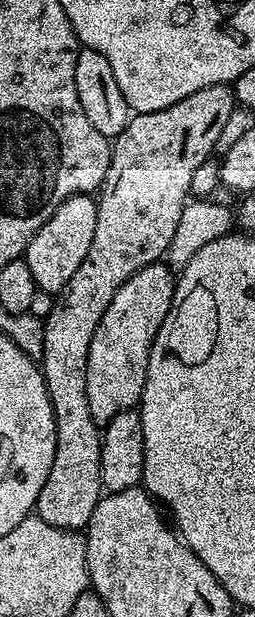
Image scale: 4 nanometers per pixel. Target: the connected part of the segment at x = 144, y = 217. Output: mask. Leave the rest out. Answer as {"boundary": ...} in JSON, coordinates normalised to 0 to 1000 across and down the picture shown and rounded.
{"boundary":[[[906,138],[804,141],[788,147],[757,147],[757,154],[710,160],[710,167],[678,167],[678,173],[647,173],[612,183],[525,185],[498,198],[490,212],[447,224],[427,277],[380,313],[380,374],[365,374],[365,394],[349,394],[349,413],[333,413],[286,452],[271,452],[271,459],[255,459],[247,470],[212,483],[192,511],[169,522],[161,596],[216,668],[216,736],[208,757],[192,757],[192,776],[176,776],[176,789],[161,789],[133,830],[176,841],[176,848],[208,848],[208,854],[267,861],[337,859],[349,835],[365,835],[365,822],[380,822],[408,797],[396,783],[396,695],[349,666],[349,640],[333,634],[333,601],[365,536],[380,536],[380,524],[396,524],[396,511],[412,511],[412,498],[427,498],[475,459],[553,439],[553,433],[612,428],[651,412],[663,394],[678,394],[710,342],[749,319],[757,284],[773,271],[839,250],[827,246],[918,177],[929,177],[929,165]]]}

